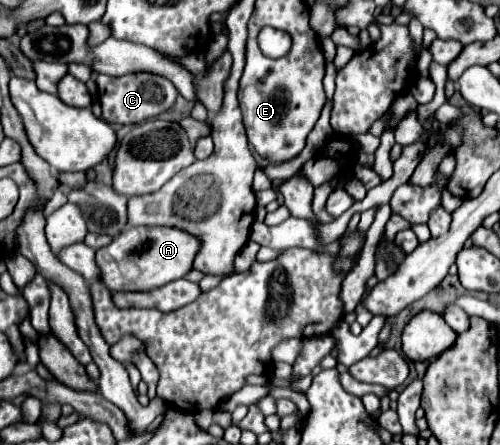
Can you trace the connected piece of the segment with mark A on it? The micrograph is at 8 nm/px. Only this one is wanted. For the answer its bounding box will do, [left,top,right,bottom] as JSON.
[97,226,201,292]

